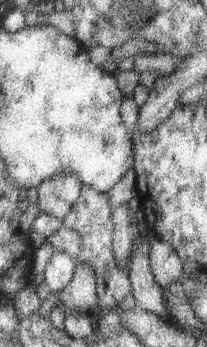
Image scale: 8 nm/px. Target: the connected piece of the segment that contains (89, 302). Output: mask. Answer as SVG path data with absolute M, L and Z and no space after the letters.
M87 262L76 267L72 282L59 291L60 308L66 316L87 314L100 302L95 270Z

